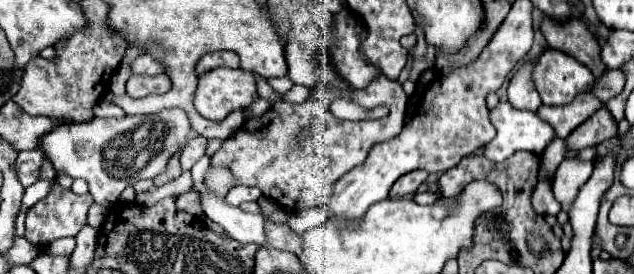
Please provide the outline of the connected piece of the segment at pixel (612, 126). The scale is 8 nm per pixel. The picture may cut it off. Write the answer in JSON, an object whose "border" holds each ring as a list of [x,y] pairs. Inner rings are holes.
{"border":[[[600,107],[592,117],[586,119],[584,125],[578,125],[570,137],[566,137],[570,151],[580,151],[584,147],[598,145],[606,139],[618,135],[618,123],[612,119],[612,113],[606,107]]]}

